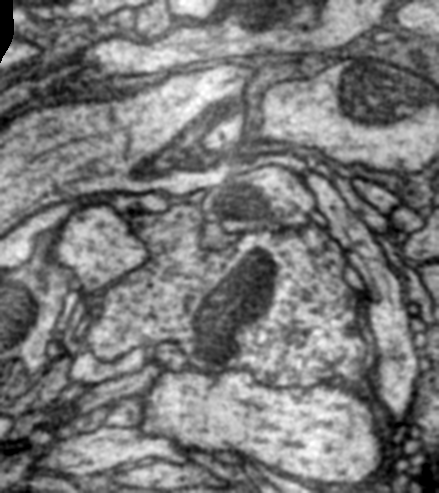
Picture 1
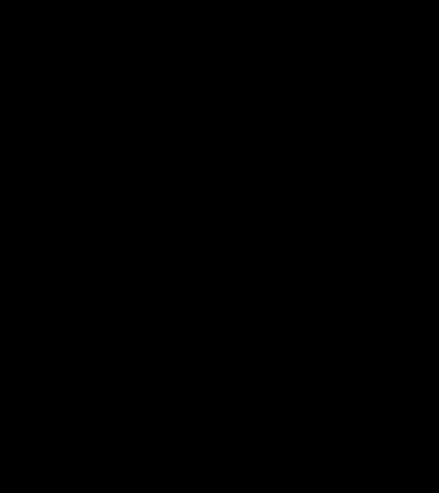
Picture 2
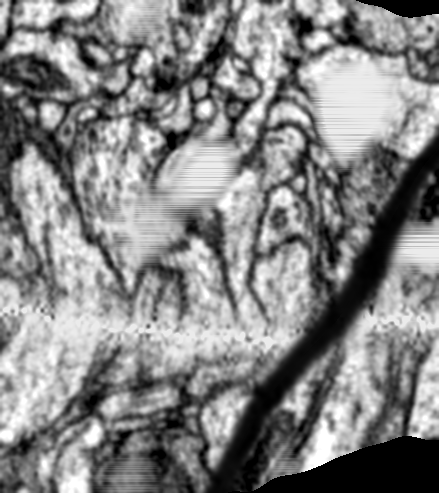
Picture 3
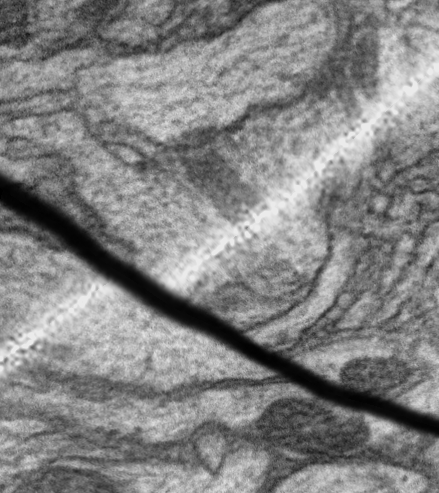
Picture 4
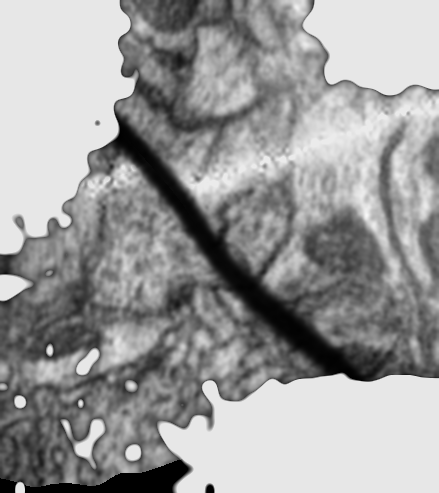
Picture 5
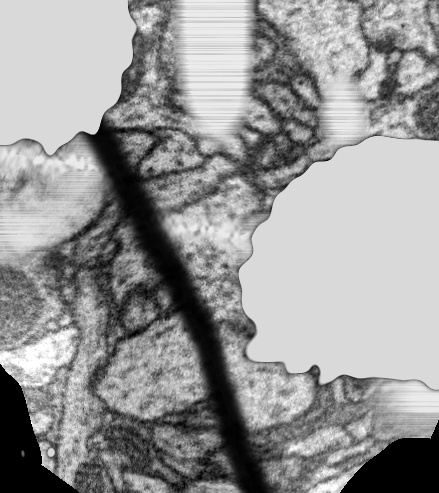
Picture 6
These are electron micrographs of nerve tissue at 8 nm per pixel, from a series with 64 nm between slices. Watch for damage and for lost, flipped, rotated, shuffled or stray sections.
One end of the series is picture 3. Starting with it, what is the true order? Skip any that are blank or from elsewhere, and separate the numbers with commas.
3, 6, 5, 4, 1

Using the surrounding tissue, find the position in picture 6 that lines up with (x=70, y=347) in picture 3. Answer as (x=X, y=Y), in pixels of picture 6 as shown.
(x=168, y=341)

